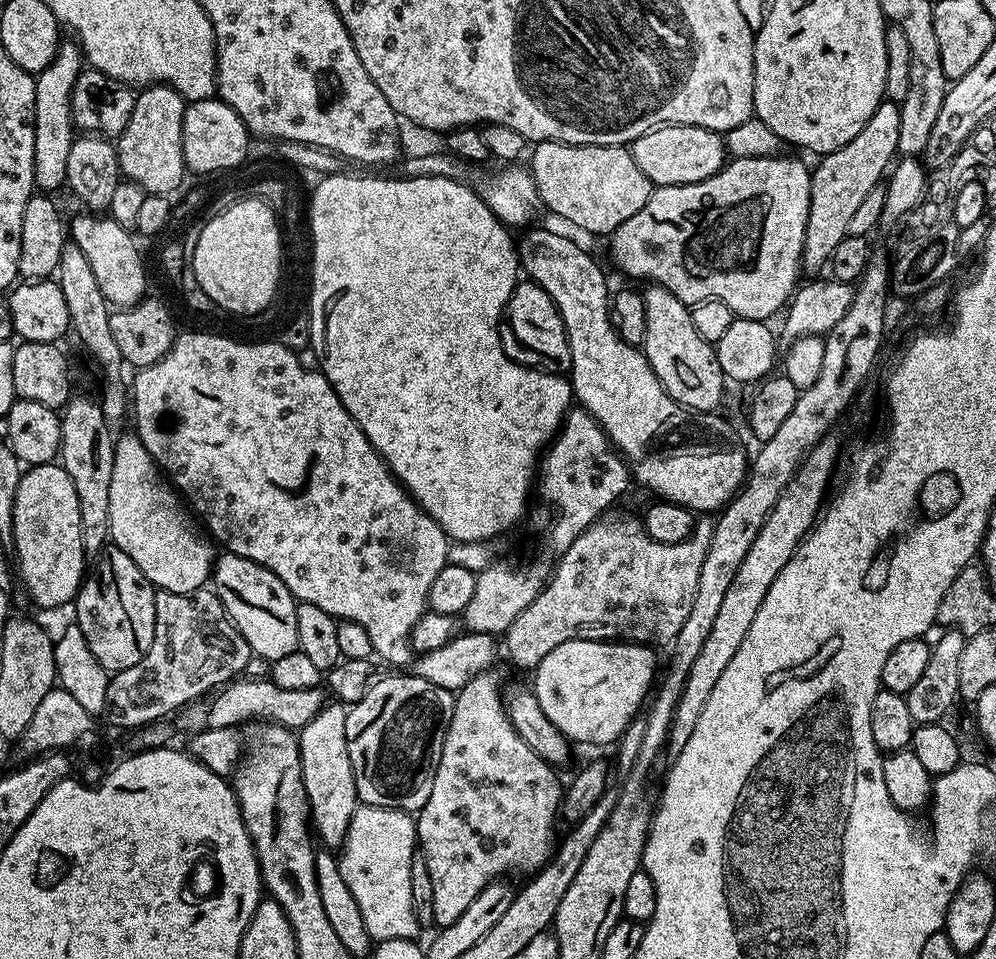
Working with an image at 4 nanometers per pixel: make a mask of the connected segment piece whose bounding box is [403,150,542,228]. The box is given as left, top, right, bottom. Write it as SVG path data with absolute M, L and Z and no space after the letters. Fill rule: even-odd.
M442 151L441 152L430 152L428 154L422 154L420 156L412 156L407 161L407 158L403 161L404 170L403 172L407 177L448 177L451 180L458 181L460 184L466 185L468 188L474 190L476 194L488 206L491 208L491 212L495 214L495 216L499 217L501 221L508 225L509 227L515 228L514 226L528 226L532 223L535 223L535 220L538 216L538 210L541 211L542 205L540 203L540 195L538 194L536 183L534 183L531 173L524 167L524 169L520 168L521 165L518 164L510 164L501 168L502 170L498 170L496 172L490 172L488 170L484 170L481 165L477 163L462 160L456 155Z

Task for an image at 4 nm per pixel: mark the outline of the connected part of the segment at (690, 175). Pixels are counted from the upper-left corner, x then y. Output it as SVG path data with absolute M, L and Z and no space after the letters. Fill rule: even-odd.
M666 124L642 134L630 145L632 157L653 186L697 184L718 174L726 163L725 137L697 124Z

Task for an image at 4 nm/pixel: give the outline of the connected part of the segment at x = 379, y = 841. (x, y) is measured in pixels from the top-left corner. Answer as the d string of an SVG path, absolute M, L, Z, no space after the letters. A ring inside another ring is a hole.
M361 803L352 815L350 830L346 834L338 859L342 878L346 878L346 886L350 886L350 894L354 894L358 910L362 910L362 922L366 922L366 930L372 935L373 941L415 941L416 935L422 932L422 925L416 921L414 914L414 902L410 898L410 866L412 853L417 851L417 848L416 822L409 813L402 812L398 808L383 808Z

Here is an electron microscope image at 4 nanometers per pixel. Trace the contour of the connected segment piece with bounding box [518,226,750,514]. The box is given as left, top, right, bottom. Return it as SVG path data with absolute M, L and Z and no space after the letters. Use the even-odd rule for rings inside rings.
M529 227L524 233L529 232L519 237L518 255L526 276L528 272L527 279L546 290L560 312L572 351L570 383L575 403L596 419L613 448L624 457L635 483L637 480L649 488L656 495L653 497L691 508L696 514L719 513L740 491L750 469L750 456L744 453L739 434L715 411L694 412L670 398L643 351L635 344L627 344L612 325L610 287L599 262L570 237L538 227Z

